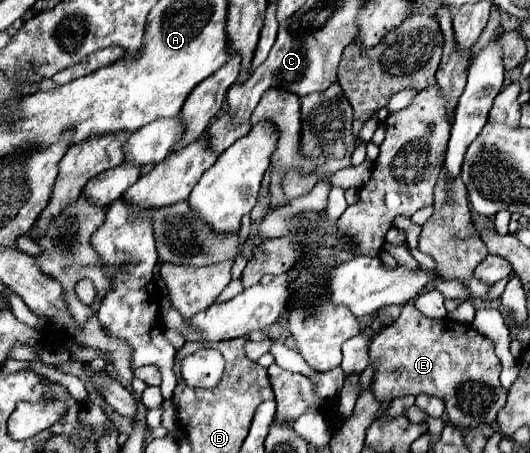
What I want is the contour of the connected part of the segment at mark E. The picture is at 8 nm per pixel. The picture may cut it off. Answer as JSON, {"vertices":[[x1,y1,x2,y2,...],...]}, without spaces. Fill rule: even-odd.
{"vertices":[[410,301,402,307,400,317,384,327,368,347,370,365,374,367,372,393,376,401,392,401,404,395,436,395,448,403,450,423,468,429,490,425,504,407,508,391,500,385,500,361,494,345,472,325,450,319,430,319]]}

